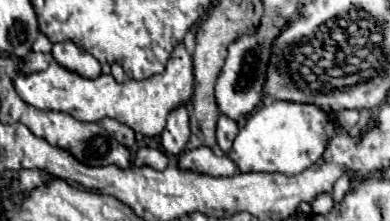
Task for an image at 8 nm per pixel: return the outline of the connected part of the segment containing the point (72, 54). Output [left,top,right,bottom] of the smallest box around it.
[52,41,100,79]

